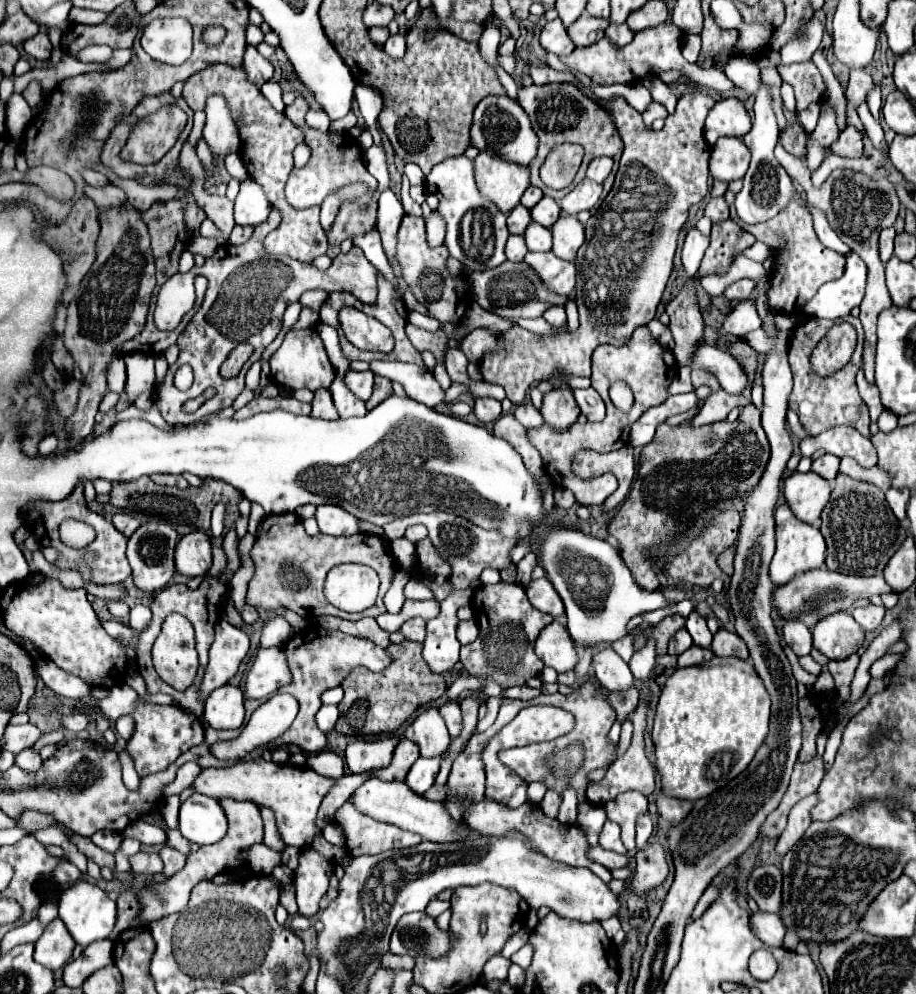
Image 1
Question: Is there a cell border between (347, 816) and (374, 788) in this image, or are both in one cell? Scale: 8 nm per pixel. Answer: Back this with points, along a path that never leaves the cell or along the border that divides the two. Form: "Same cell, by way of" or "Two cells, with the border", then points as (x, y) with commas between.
Two cells, with the border (351, 799), (355, 804), (356, 810), (362, 811), (365, 815), (370, 815), (376, 820), (392, 823), (397, 827), (401, 827), (401, 829), (409, 831)

